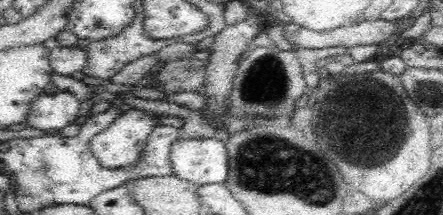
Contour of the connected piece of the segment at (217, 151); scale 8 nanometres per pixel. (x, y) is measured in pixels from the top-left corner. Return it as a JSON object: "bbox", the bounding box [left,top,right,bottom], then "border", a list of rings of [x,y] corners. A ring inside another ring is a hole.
{"bbox":[168,139,229,186],"border":[[[176,139],[170,143],[168,160],[173,175],[197,186],[225,183],[229,153],[219,139]]]}

